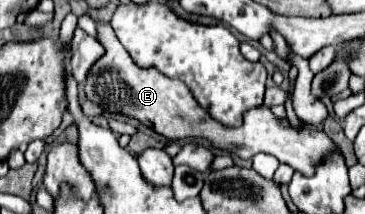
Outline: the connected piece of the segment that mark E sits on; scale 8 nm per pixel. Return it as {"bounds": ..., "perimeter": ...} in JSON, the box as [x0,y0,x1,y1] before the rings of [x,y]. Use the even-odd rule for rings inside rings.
{"bounds":[84,21,338,175],"perimeter":[[[98,21],[96,31],[98,31],[98,43],[102,43],[104,47],[104,55],[90,67],[86,83],[84,83],[84,93],[86,93],[86,99],[94,101],[102,111],[134,117],[136,121],[154,129],[156,133],[164,135],[170,141],[204,139],[214,149],[228,151],[230,155],[238,155],[240,159],[250,159],[252,155],[264,151],[264,153],[274,155],[280,163],[288,163],[292,169],[306,173],[306,175],[314,173],[314,169],[330,153],[334,153],[334,149],[338,149],[336,143],[324,131],[316,131],[314,127],[296,131],[290,127],[288,119],[274,117],[274,113],[266,105],[258,109],[250,109],[244,115],[242,127],[238,129],[226,127],[214,121],[196,103],[196,99],[192,97],[192,93],[188,91],[188,87],[182,81],[170,79],[164,73],[158,73],[158,69],[154,67],[136,65],[130,53],[116,39],[108,21]]]}

